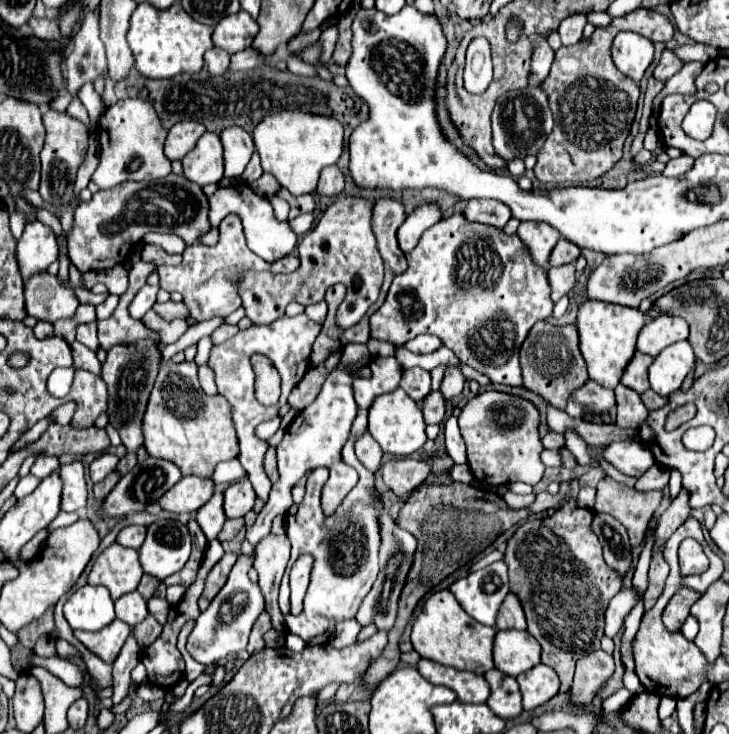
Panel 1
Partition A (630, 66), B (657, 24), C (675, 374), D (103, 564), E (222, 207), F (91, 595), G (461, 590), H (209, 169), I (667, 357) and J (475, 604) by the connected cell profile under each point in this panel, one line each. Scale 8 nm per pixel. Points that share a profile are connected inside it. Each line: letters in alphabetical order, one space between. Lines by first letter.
A
B
C I
D
E
F
G J
H

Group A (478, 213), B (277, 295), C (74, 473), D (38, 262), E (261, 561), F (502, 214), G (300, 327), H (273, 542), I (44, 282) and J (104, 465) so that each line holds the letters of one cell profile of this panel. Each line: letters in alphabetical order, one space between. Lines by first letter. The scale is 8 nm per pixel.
A F
B
C
D
E H
G
I
J

